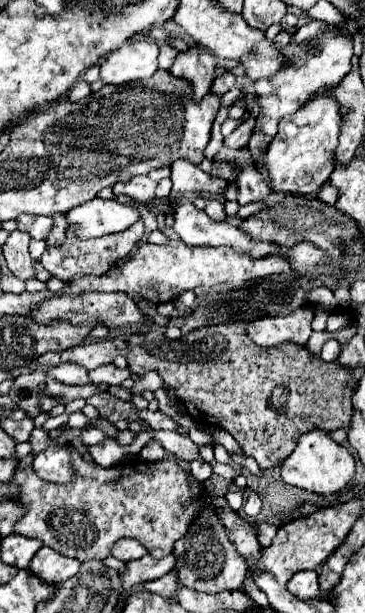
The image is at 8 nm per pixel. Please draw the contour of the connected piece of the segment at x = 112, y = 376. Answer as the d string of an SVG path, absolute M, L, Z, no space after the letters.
M107 364L107 366L99 366L97 370L89 370L89 378L91 382L99 384L99 382L105 382L105 384L121 384L123 380L127 380L131 376L131 372L125 368L125 370L119 370L115 368L113 364Z

